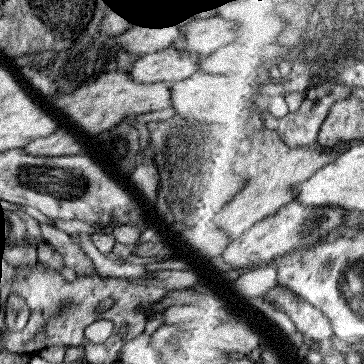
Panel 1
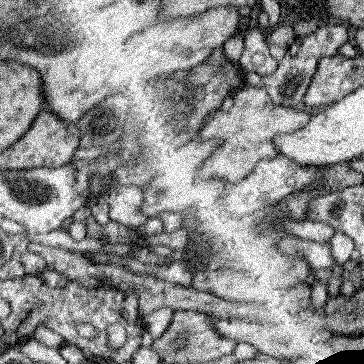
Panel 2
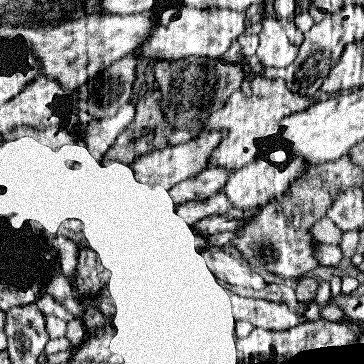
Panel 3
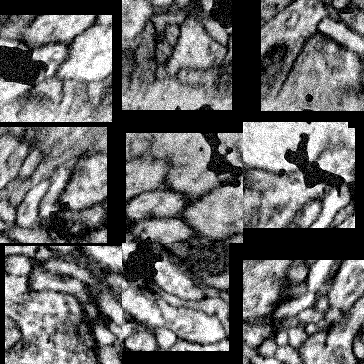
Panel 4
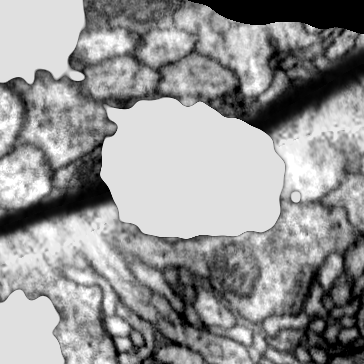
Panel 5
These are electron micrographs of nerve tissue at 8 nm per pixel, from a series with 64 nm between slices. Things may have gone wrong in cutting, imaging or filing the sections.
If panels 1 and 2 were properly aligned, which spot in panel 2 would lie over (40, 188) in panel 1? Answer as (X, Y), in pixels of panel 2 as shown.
(23, 201)

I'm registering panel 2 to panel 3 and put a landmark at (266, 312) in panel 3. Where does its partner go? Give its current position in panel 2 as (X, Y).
(270, 332)

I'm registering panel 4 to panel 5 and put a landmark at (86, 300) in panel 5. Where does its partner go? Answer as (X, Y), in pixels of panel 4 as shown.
(67, 299)

